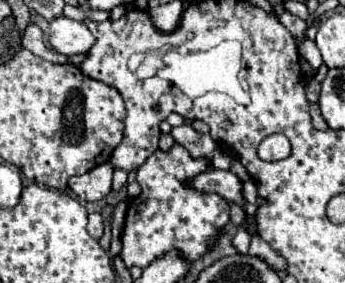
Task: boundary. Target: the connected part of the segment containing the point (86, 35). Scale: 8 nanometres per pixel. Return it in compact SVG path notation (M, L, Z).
M58 17L50 23L50 45L62 55L78 55L88 53L96 43L96 37L82 21L74 21L68 17Z

